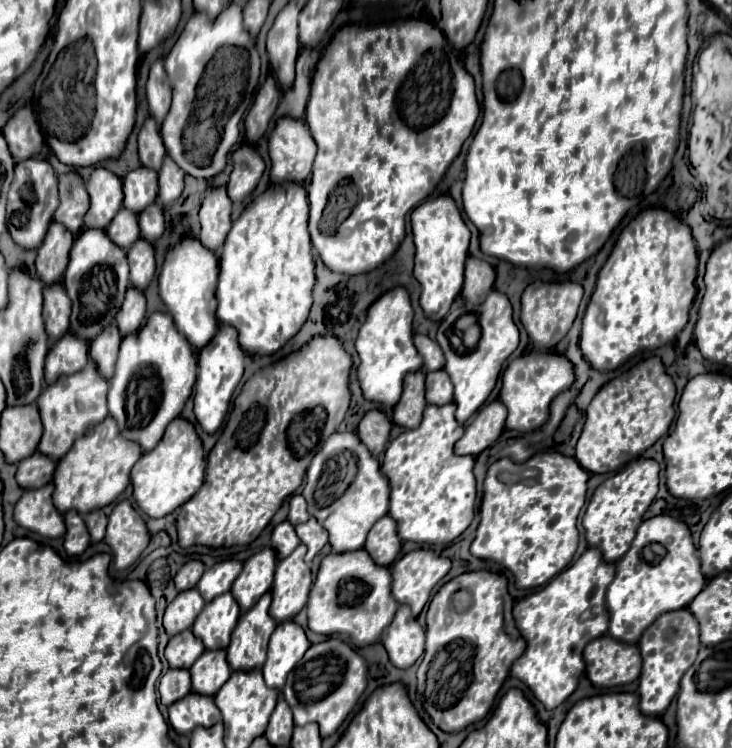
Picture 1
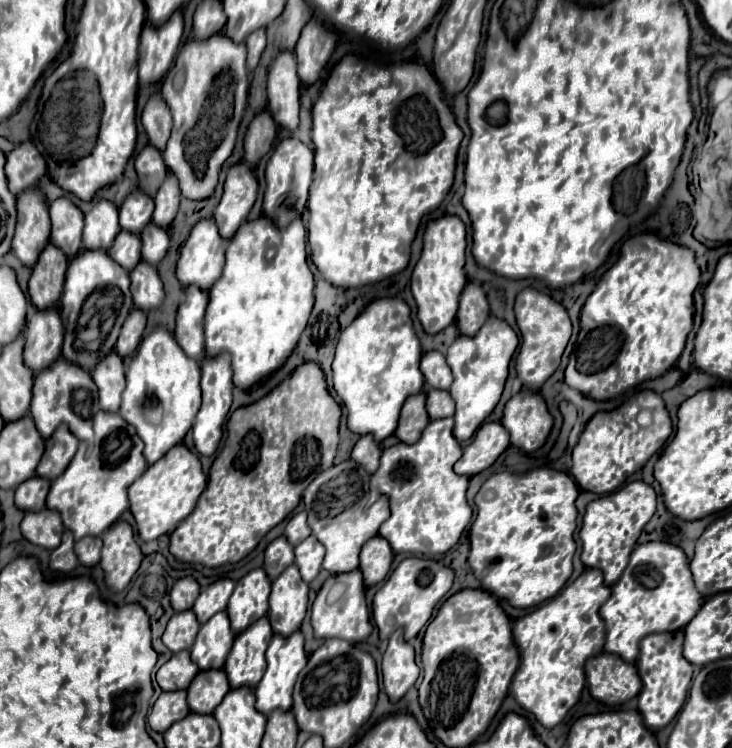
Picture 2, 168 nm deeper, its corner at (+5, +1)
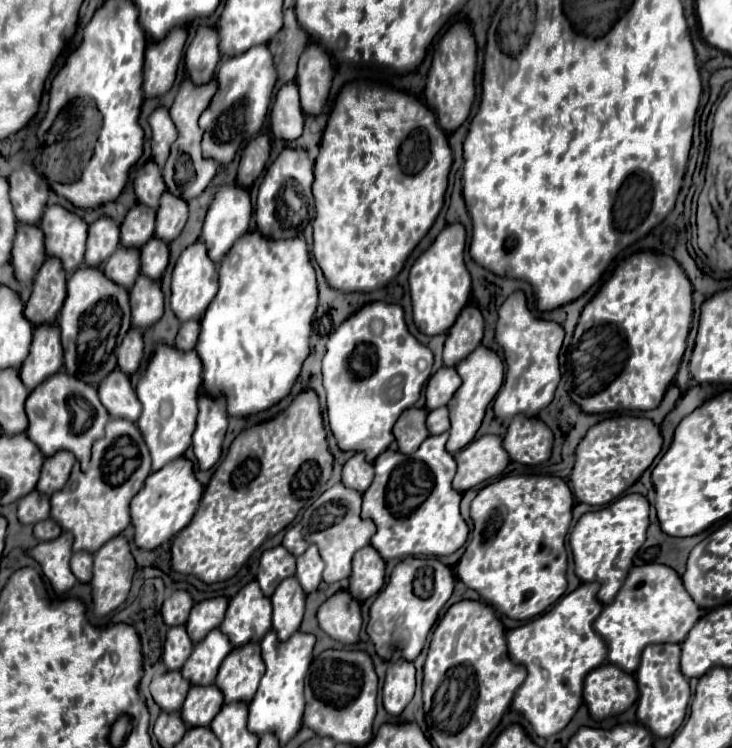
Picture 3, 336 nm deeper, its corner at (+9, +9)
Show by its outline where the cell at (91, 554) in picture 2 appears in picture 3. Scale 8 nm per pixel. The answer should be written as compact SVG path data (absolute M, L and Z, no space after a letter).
M77 552L71 558L71 572L77 576L79 582L91 582L91 568L93 568L93 556L89 552Z

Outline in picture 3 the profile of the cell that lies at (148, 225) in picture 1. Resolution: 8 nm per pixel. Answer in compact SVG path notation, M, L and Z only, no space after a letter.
M153 238L149 244L145 244L145 248L141 248L141 274L147 276L153 282L159 282L165 268L169 262L169 246L159 240Z

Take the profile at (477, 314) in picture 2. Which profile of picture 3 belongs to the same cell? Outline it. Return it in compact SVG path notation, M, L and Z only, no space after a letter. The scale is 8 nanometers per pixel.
M467 306L447 332L443 350L445 366L455 368L481 344L481 338L483 338L483 316L477 306Z

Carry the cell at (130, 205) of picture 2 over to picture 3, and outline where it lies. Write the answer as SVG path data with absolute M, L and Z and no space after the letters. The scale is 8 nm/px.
M137 204L121 226L121 246L141 250L155 236L155 210Z

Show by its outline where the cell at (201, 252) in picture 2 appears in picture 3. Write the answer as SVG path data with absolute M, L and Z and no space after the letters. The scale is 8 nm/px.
M199 240L193 246L189 246L181 258L177 260L177 266L173 270L173 280L171 280L171 308L175 312L175 316L181 322L189 322L189 320L199 320L207 306L213 302L215 294L217 294L217 266L209 260L205 244Z

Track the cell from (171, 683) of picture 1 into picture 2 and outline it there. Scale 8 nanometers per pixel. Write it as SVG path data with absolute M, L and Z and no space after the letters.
M185 690L163 692L157 698L157 702L153 704L149 724L151 724L153 730L165 732L173 722L187 716L187 712L189 712L189 706L187 706L187 700L185 700Z

